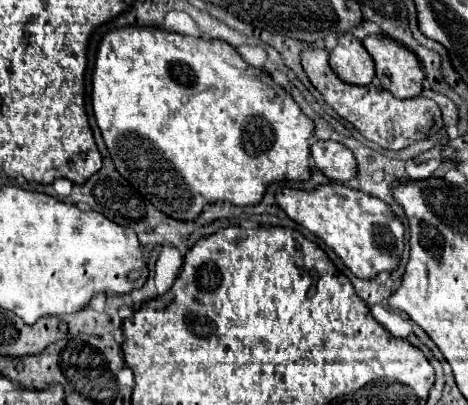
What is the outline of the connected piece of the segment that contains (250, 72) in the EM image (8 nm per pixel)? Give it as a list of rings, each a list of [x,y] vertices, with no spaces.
[[[124,27],[124,29],[114,29],[106,33],[98,45],[96,53],[96,65],[94,65],[94,75],[92,75],[92,107],[96,115],[96,123],[102,131],[102,137],[106,141],[106,147],[110,151],[110,157],[128,179],[128,183],[142,195],[146,197],[158,211],[166,213],[172,219],[182,219],[182,221],[194,221],[206,205],[210,203],[232,203],[232,205],[258,205],[266,193],[266,187],[270,183],[278,181],[308,181],[310,179],[310,139],[314,135],[314,123],[300,111],[296,101],[288,91],[284,91],[280,85],[272,81],[270,75],[262,73],[260,69],[248,65],[238,51],[228,45],[226,41],[220,39],[206,39],[206,37],[188,37],[188,35],[178,35],[178,33],[168,33],[164,29],[144,29],[144,27]]]

